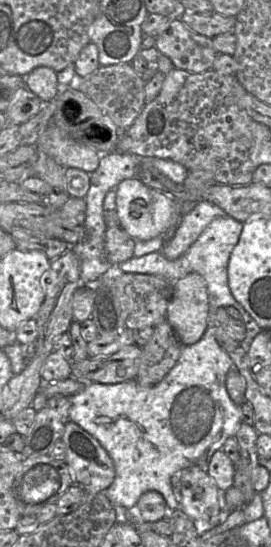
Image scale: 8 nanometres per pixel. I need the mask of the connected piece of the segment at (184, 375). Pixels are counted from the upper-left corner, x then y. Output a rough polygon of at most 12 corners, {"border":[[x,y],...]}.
{"border":[[209,326],[158,384],[87,383],[69,421],[108,452],[105,495],[207,472],[243,423]]}

